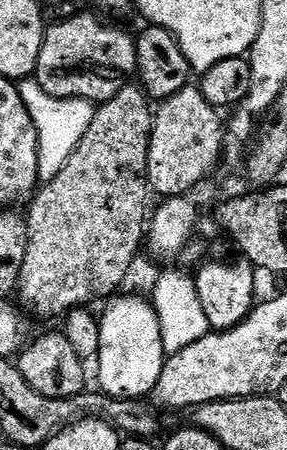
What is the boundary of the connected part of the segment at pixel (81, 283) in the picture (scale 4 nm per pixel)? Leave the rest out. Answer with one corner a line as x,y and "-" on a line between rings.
134,84
124,86
121,92
97,107
90,128
70,160
58,176
49,179
31,199
32,206
26,214
26,257
22,262
16,293
25,311
60,318
73,309
91,305
90,302
105,301
120,290
118,288
125,280
146,236
146,196
150,194
148,154
154,122
153,107
143,89

